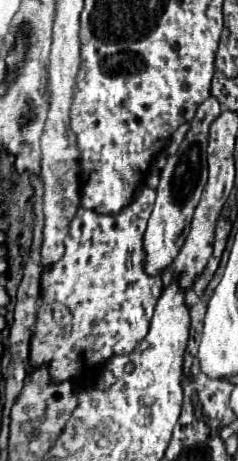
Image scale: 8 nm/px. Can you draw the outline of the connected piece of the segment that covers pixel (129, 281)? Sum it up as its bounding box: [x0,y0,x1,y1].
[29,183,163,387]

